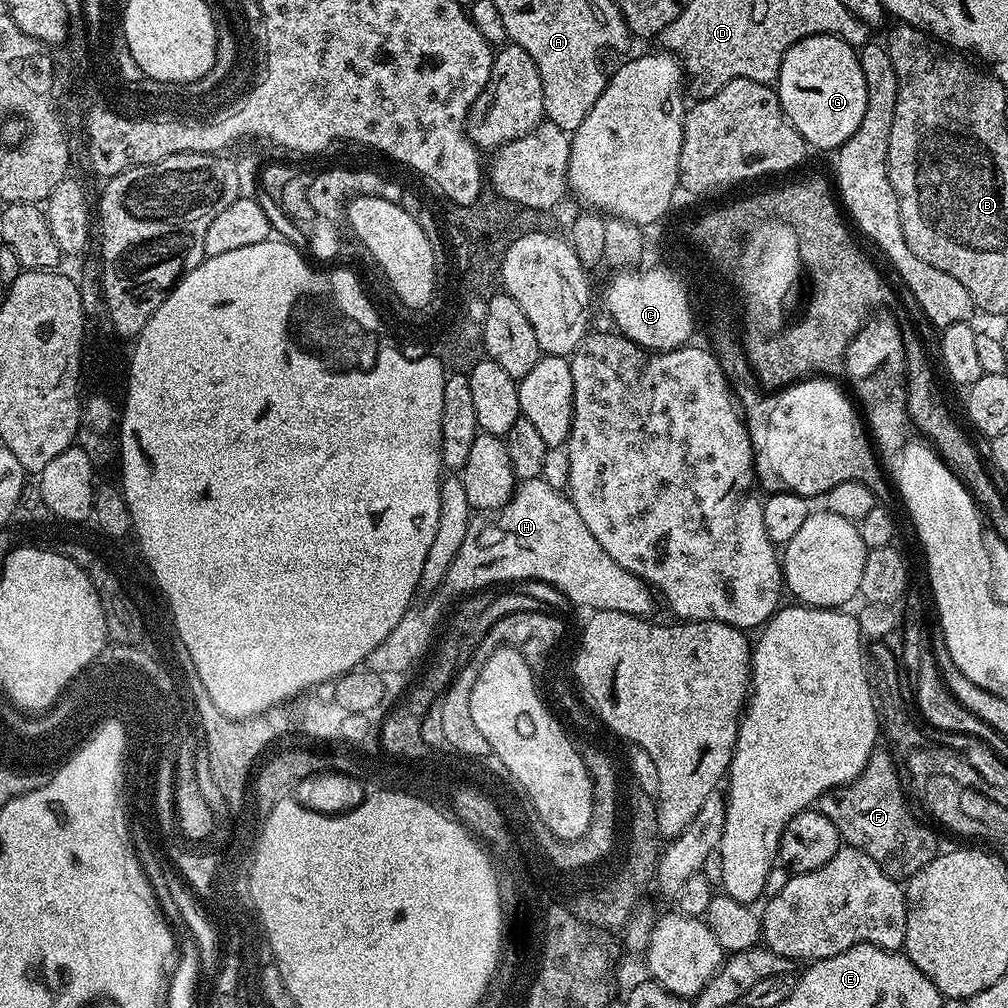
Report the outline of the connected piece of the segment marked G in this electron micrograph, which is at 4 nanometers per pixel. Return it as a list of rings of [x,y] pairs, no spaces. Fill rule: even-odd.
[[[807,36],[794,42],[794,46],[790,46],[782,58],[780,76],[774,82],[774,87],[788,121],[795,126],[796,133],[803,138],[804,143],[813,149],[839,150],[848,141],[850,134],[858,130],[858,122],[862,122],[866,114],[866,78],[862,78],[857,49],[833,36]]]

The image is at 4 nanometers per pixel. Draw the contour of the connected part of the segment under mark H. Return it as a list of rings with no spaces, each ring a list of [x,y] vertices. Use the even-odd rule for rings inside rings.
[[[543,478],[538,480],[525,480],[517,483],[516,491],[512,493],[511,500],[495,514],[473,523],[468,529],[466,539],[454,554],[454,562],[450,562],[450,570],[446,574],[442,585],[442,592],[448,596],[467,597],[467,592],[476,592],[479,588],[488,588],[491,584],[500,584],[503,580],[539,580],[542,583],[552,584],[565,599],[572,604],[581,604],[587,610],[598,612],[621,612],[641,618],[649,615],[652,608],[654,592],[650,585],[630,574],[602,546],[598,546],[598,538],[586,530],[586,522],[578,518],[578,510],[571,499],[563,491],[552,488]]]

